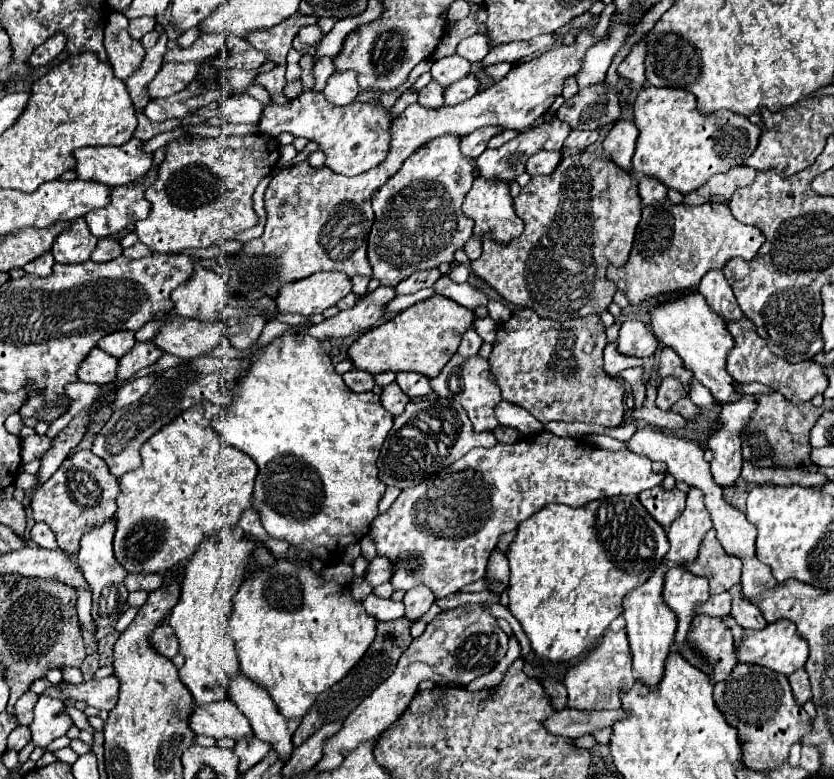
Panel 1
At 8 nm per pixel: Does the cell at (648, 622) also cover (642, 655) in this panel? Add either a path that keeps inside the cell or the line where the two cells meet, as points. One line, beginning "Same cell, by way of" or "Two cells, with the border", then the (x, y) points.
Same cell, by way of (644, 656)

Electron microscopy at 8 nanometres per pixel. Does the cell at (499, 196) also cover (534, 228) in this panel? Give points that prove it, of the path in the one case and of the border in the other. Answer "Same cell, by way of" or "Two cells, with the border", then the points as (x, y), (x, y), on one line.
Two cells, with the border (482, 239), (490, 234), (498, 243), (508, 244), (513, 241), (513, 238), (523, 233), (524, 224), (514, 211), (513, 198)

